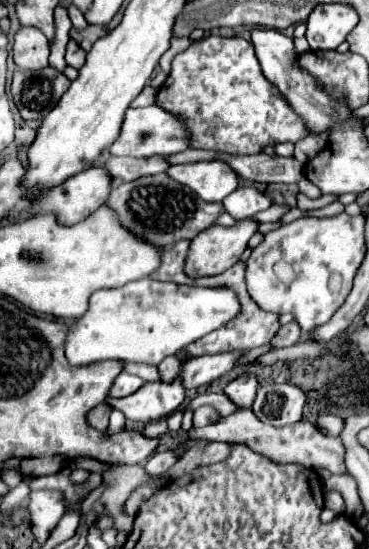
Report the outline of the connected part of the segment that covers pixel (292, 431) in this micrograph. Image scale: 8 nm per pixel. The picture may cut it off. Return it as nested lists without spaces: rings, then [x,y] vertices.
[[[237,410],[235,414],[221,418],[219,422],[211,424],[211,426],[203,426],[203,428],[191,428],[189,432],[191,440],[209,440],[209,442],[229,442],[229,444],[245,444],[251,450],[255,450],[257,454],[263,454],[265,458],[271,458],[271,462],[279,462],[279,464],[287,464],[287,462],[297,462],[301,466],[313,468],[327,468],[331,474],[345,474],[345,462],[343,462],[343,444],[341,438],[329,438],[323,436],[317,426],[313,426],[311,422],[295,422],[291,426],[267,426],[263,422],[259,422],[259,418],[255,418],[253,410]]]

